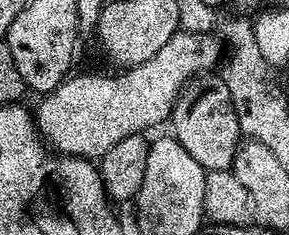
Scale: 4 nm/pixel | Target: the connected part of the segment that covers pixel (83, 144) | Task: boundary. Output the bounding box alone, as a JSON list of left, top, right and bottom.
[34,28,222,160]

